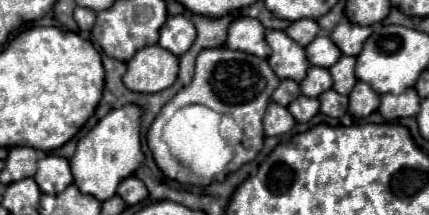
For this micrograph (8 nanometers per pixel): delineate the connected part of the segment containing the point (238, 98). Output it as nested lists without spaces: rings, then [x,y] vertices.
[[[216,47],[216,49],[202,51],[196,59],[196,73],[194,73],[192,83],[188,87],[184,87],[160,111],[160,115],[156,117],[156,121],[152,123],[152,127],[148,131],[148,147],[152,149],[158,167],[170,179],[180,179],[182,177],[182,169],[170,169],[170,149],[162,141],[162,129],[178,109],[194,105],[194,103],[202,103],[202,105],[206,105],[210,109],[216,109],[218,113],[228,115],[228,117],[234,119],[234,131],[232,131],[234,133],[234,143],[230,143],[234,147],[234,157],[232,157],[226,173],[236,171],[244,163],[252,161],[262,149],[262,143],[264,143],[262,117],[264,117],[266,105],[270,103],[270,97],[272,97],[272,93],[278,85],[280,85],[280,79],[270,69],[266,59],[260,59],[256,55],[248,55],[244,51],[232,51],[228,47]]]

